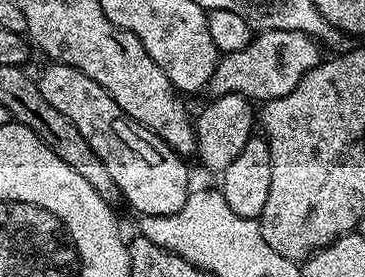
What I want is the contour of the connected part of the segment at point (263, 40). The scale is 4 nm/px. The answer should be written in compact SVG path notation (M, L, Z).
M271 30L257 32L253 40L243 50L224 53L218 59L213 76L209 80L208 91L213 96L239 94L254 102L274 100L289 94L303 78L323 59L323 49L307 34L291 30Z

